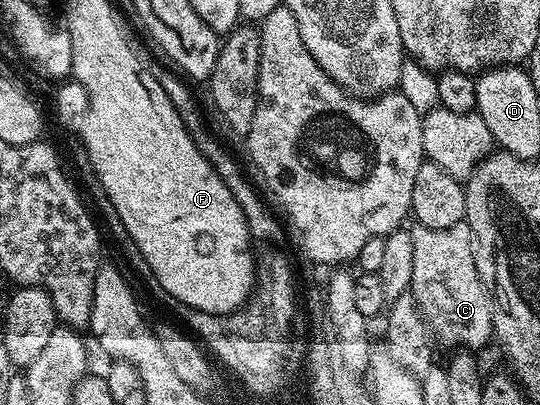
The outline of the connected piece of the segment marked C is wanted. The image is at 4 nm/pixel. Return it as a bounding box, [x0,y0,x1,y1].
[409,223,494,350]

